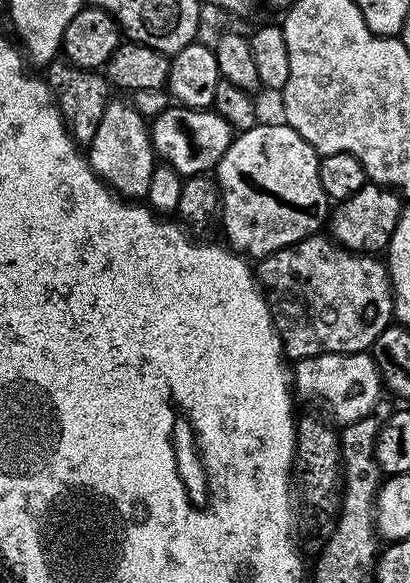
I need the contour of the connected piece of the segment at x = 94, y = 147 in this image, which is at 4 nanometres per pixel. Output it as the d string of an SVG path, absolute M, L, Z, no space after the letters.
M121 97L110 98L107 109L103 109L99 129L87 144L87 158L94 173L112 191L130 201L141 201L146 198L155 166L149 123L128 101L117 98Z

